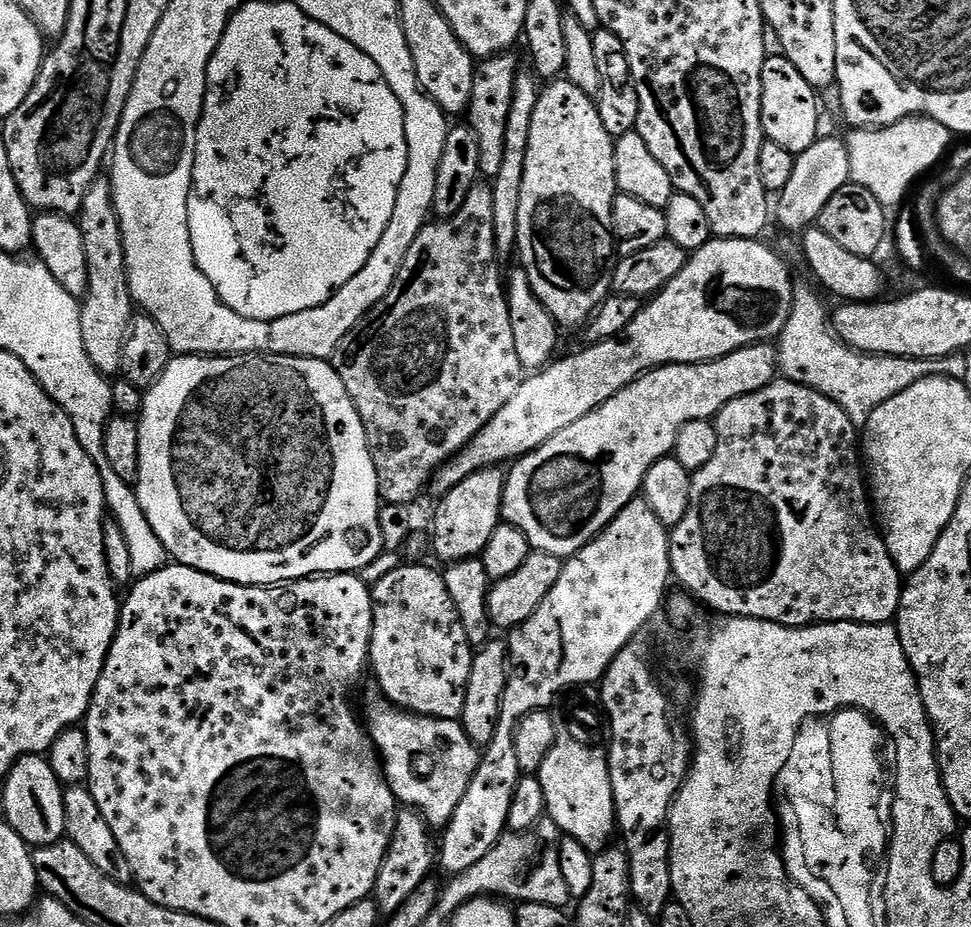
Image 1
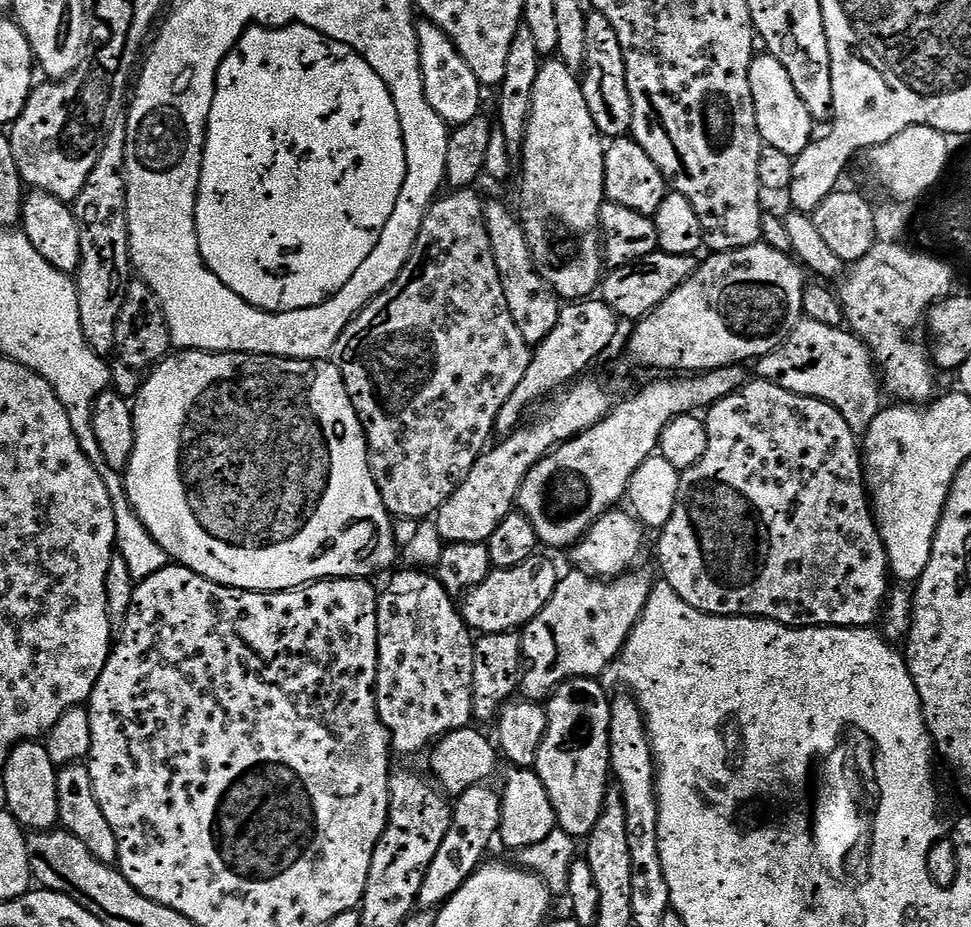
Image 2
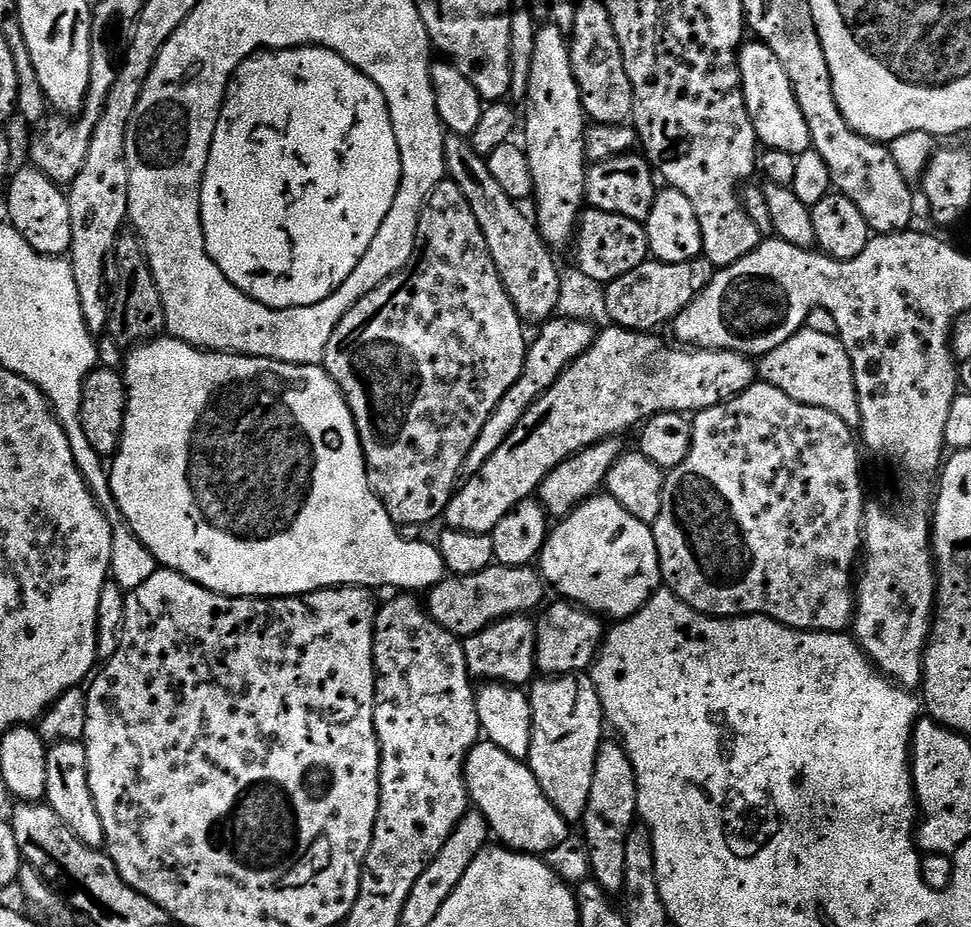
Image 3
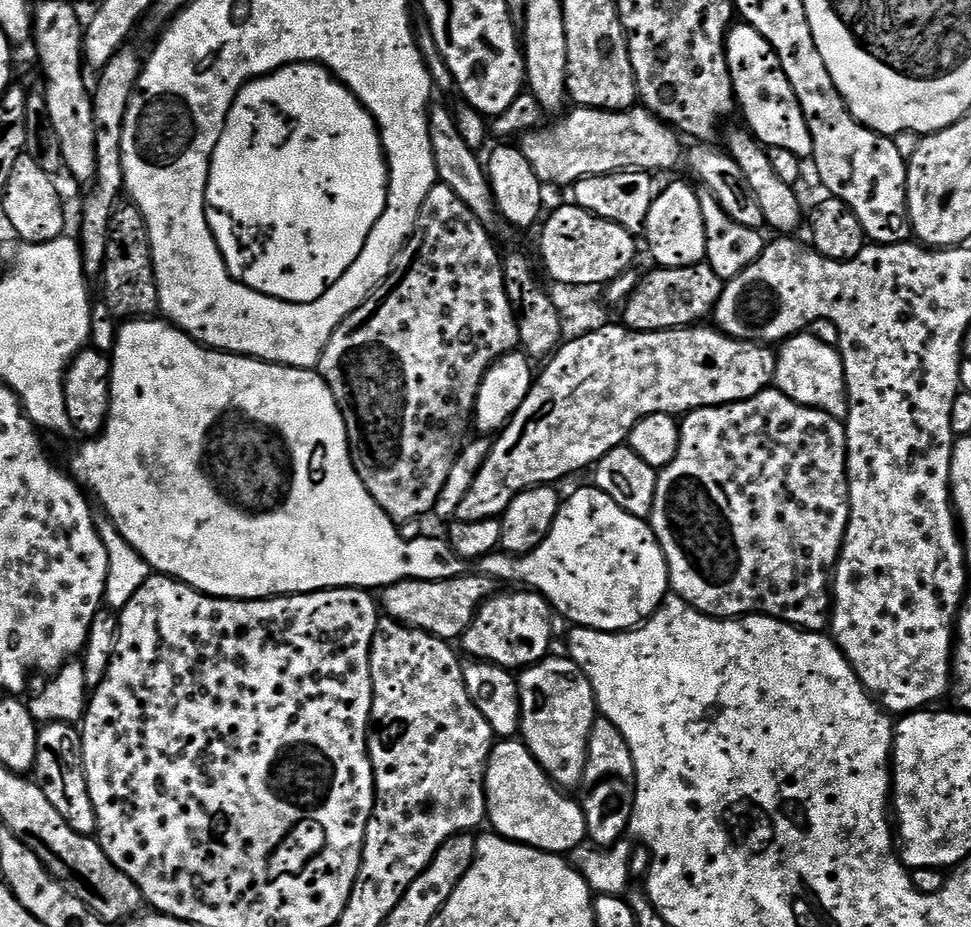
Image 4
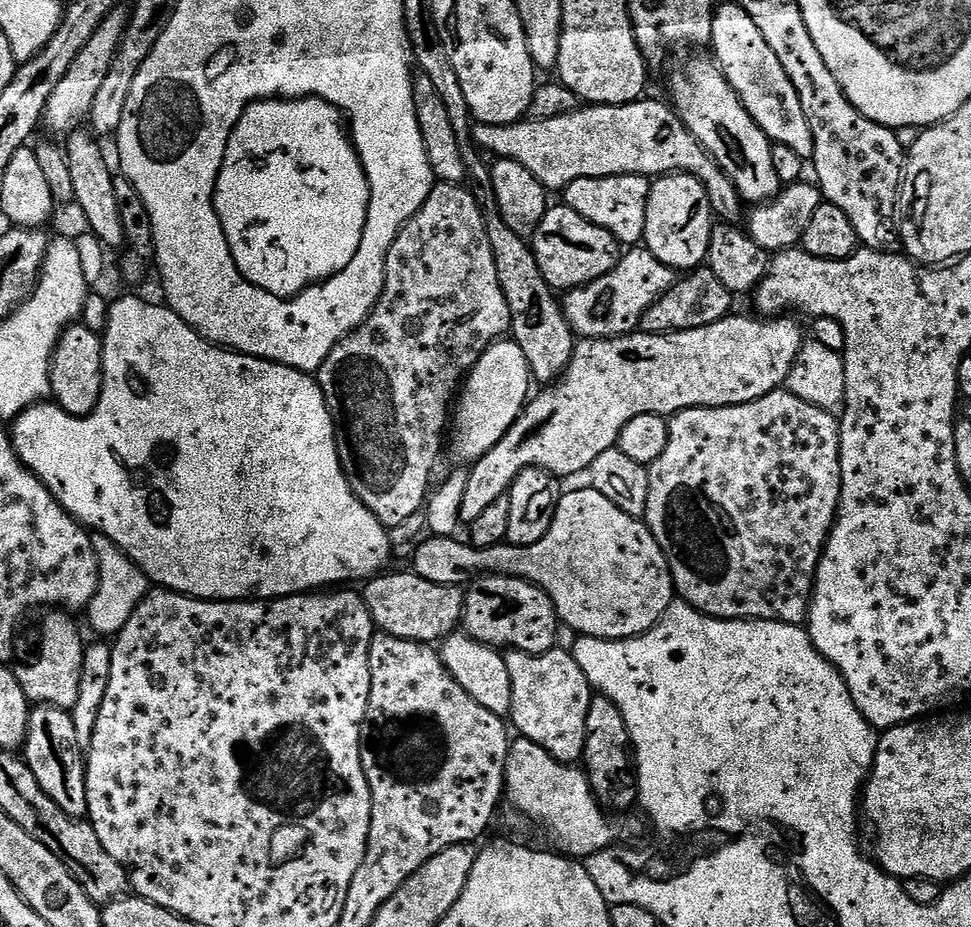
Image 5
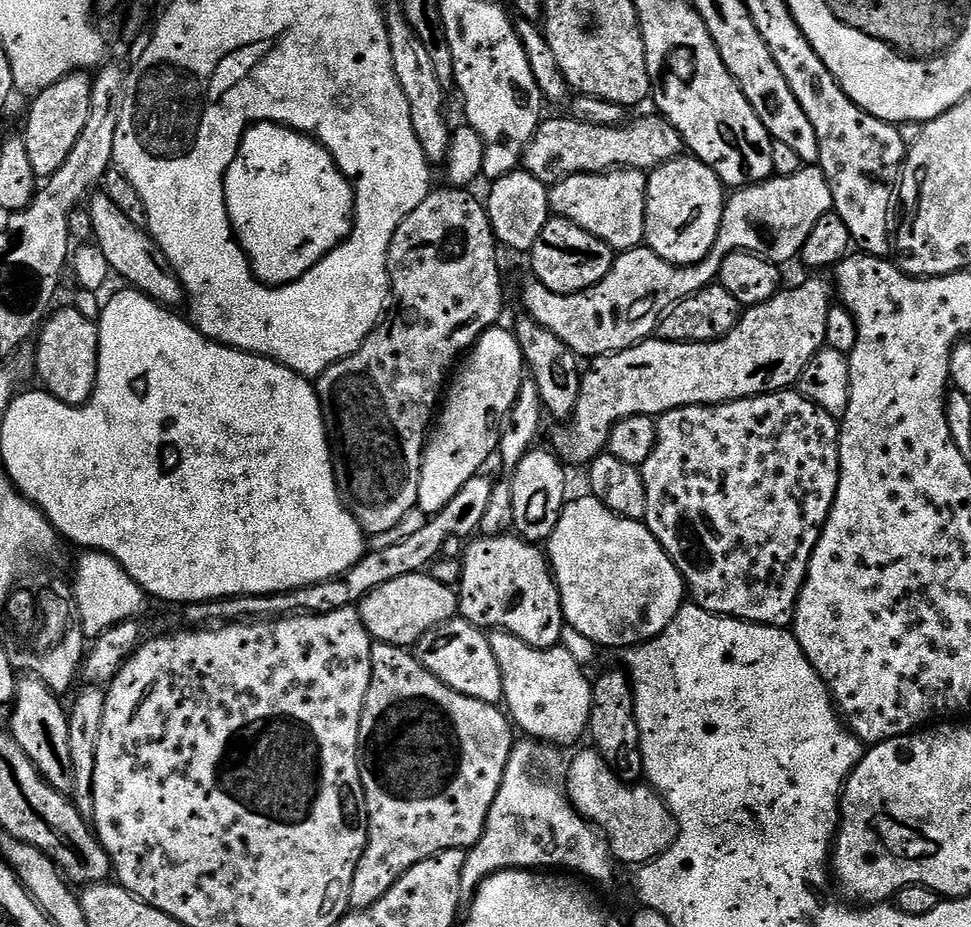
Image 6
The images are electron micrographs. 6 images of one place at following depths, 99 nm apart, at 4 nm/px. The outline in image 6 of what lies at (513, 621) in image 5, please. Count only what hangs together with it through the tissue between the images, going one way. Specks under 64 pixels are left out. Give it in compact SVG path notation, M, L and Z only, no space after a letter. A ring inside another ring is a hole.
M515 534L481 535L476 539L462 555L459 615L475 628L509 632L535 648L557 647L566 625L545 549Z

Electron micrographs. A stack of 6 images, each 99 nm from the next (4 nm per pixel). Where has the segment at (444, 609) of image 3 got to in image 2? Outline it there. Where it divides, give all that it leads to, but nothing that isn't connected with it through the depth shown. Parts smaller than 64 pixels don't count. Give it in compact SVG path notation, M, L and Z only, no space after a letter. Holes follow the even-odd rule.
M543 554L526 558L526 562L513 568L495 569L488 575L486 582L482 582L482 586L471 589L463 597L464 622L473 633L486 636L523 629L540 613L542 606L550 602L561 575L561 569L556 569L555 562L547 560Z

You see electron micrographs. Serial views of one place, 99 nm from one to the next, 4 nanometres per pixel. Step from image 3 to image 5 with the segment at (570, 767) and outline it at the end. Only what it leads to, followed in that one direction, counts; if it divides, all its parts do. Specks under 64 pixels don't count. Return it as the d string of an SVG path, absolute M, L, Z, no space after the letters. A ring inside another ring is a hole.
M553 650L535 656L525 652L509 651L504 656L510 670L512 687L511 723L521 737L549 752L563 764L575 765L583 757L584 743L588 737L586 714L590 714L590 702L594 690L582 674L582 666L571 651Z

